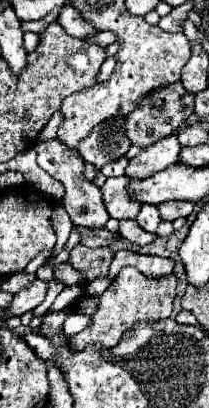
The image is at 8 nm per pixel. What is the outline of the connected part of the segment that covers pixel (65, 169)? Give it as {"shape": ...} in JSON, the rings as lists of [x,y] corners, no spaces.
{"shape":[[[58,138],[40,142],[36,146],[36,154],[38,154],[38,166],[42,170],[46,170],[52,178],[56,178],[58,182],[64,184],[66,194],[62,198],[62,204],[64,204],[64,208],[66,208],[72,224],[86,226],[86,228],[104,228],[110,216],[108,216],[108,212],[104,208],[104,200],[102,200],[100,188],[94,186],[92,182],[86,182],[84,176],[82,176],[84,160],[76,152],[70,152],[70,148],[62,148],[62,142]]]}

